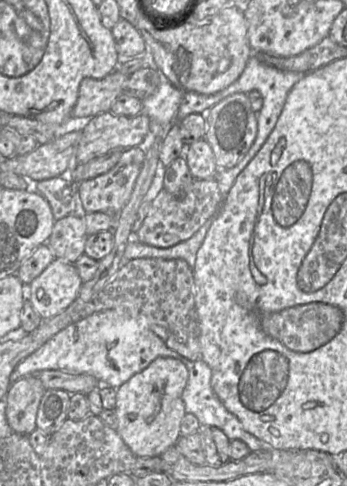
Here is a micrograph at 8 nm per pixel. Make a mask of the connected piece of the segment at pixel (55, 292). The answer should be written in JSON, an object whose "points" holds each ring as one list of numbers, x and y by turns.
{"points":[[55,258,30,283,30,302,42,319,50,319,77,298,82,284,75,264]]}

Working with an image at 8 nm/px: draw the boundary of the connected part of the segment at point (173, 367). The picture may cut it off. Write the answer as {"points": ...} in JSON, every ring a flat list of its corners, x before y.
{"points":[[158,357,117,388,116,432,136,458,160,456,178,441,181,421,186,414,182,392,187,380,188,370,181,361]]}

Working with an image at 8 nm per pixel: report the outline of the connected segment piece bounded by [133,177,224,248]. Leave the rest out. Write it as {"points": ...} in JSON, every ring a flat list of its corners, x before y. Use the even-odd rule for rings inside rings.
{"points":[[214,177,194,179,189,192,183,199,177,199,162,189,152,201,148,214,133,239,159,248,168,248,184,242,191,238,208,219,216,216,223,199,224,196]]}

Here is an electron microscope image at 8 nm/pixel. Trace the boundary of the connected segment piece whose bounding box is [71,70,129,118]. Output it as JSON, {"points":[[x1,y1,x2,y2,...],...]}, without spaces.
{"points":[[114,70,102,79,84,78,71,112,72,118,92,118,110,111,114,101,124,92,128,76]]}

